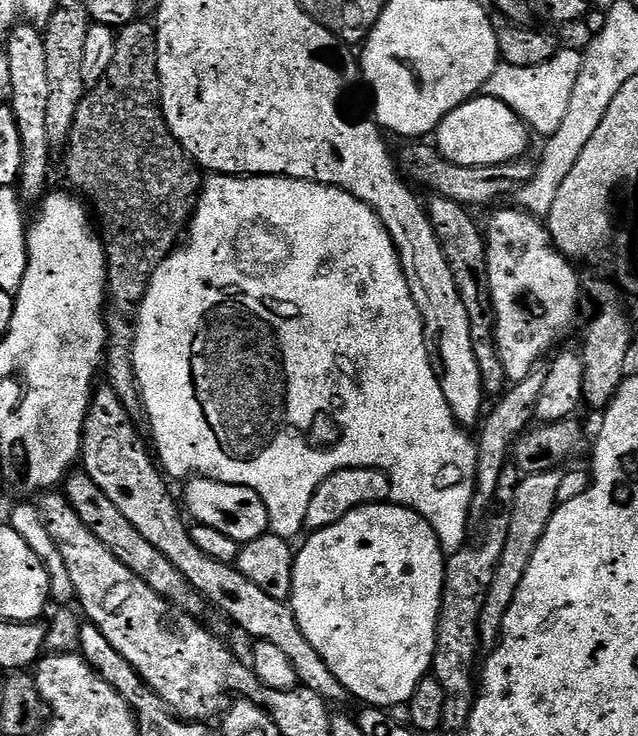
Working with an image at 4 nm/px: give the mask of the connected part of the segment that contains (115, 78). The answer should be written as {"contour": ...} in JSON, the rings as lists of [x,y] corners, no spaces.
{"contour":[[[137,18],[130,24],[124,25],[123,28],[116,32],[116,49],[114,58],[110,62],[110,70],[98,83],[91,85],[85,91],[84,101],[78,106],[78,114],[74,118],[74,127],[72,127],[72,137],[67,147],[63,149],[62,155],[66,166],[65,174],[71,182],[78,188],[76,189],[91,206],[93,215],[96,219],[98,232],[104,243],[104,251],[107,254],[108,266],[108,287],[109,293],[114,296],[115,300],[122,306],[135,307],[143,300],[145,290],[148,288],[149,281],[152,280],[158,267],[162,266],[166,257],[171,252],[175,252],[185,235],[186,229],[191,223],[191,219],[196,211],[196,204],[200,199],[200,190],[203,188],[204,176],[202,169],[191,157],[187,156],[184,147],[173,138],[169,130],[168,123],[164,117],[164,111],[160,104],[161,80],[158,74],[158,42],[156,41],[155,23],[148,24],[143,18]]]}

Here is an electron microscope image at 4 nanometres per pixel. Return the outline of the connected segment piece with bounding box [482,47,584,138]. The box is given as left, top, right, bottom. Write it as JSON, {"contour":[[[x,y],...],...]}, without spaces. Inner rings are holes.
{"contour":[[[565,47],[556,53],[550,62],[542,62],[542,66],[514,66],[501,63],[494,70],[482,89],[483,95],[500,100],[514,114],[524,121],[533,133],[543,138],[551,138],[562,126],[570,110],[570,98],[574,94],[575,83],[582,74],[583,55],[579,51]],[[536,131],[536,132],[535,132]]]}

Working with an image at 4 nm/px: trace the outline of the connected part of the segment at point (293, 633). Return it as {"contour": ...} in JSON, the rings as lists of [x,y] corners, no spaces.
{"contour":[[[111,386],[97,387],[92,397],[92,406],[88,409],[88,421],[84,424],[83,471],[87,472],[90,479],[96,483],[98,490],[102,494],[106,494],[106,498],[110,498],[110,502],[114,502],[114,506],[118,506],[118,510],[122,510],[122,518],[126,518],[126,522],[130,522],[130,526],[134,526],[134,530],[138,530],[138,534],[142,534],[142,538],[146,538],[146,542],[150,542],[150,546],[154,546],[162,554],[166,554],[166,558],[170,558],[170,562],[174,562],[174,566],[184,574],[191,585],[211,605],[213,603],[218,606],[246,633],[252,635],[253,639],[270,641],[289,656],[291,664],[297,671],[298,681],[303,687],[314,690],[316,694],[329,702],[347,701],[349,699],[347,689],[329,670],[322,656],[310,646],[306,636],[302,634],[301,626],[297,622],[296,615],[293,614],[291,605],[283,600],[270,597],[270,594],[266,594],[260,586],[256,586],[254,582],[246,578],[235,565],[224,564],[220,560],[210,558],[202,550],[198,550],[198,546],[192,540],[189,525],[184,525],[184,520],[180,517],[180,512],[182,514],[181,505],[178,500],[178,505],[176,505],[176,500],[172,497],[171,490],[168,489],[167,482],[169,483],[169,481],[166,479],[165,473],[158,467],[154,456],[154,461],[152,461],[151,454],[144,449],[144,440],[140,437],[139,430],[136,429],[136,423],[137,421],[126,410],[126,406]]]}

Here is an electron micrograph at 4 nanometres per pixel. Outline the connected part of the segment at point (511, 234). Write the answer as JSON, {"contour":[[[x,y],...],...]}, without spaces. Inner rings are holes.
{"contour":[[[519,207],[500,208],[488,220],[488,228],[486,224],[486,247],[488,250],[488,285],[492,291],[492,310],[494,313],[494,343],[496,353],[500,356],[502,366],[506,370],[509,381],[515,382],[526,378],[537,367],[536,359],[544,351],[548,352],[555,346],[559,340],[564,340],[572,332],[572,327],[576,324],[576,315],[580,312],[580,296],[582,300],[582,280],[576,277],[573,261],[565,257],[552,244],[551,235],[545,227],[545,221],[539,216],[533,216],[531,212]]]}

